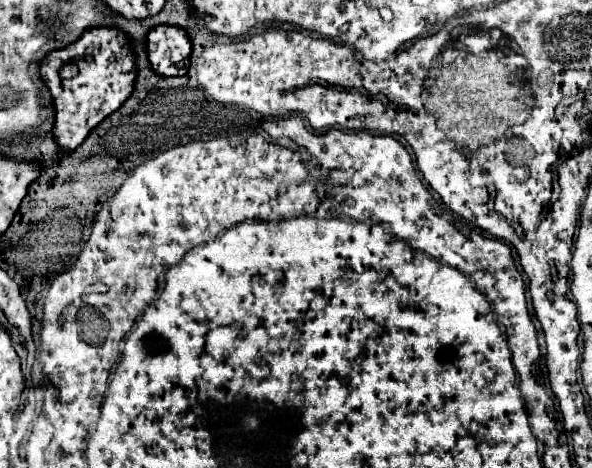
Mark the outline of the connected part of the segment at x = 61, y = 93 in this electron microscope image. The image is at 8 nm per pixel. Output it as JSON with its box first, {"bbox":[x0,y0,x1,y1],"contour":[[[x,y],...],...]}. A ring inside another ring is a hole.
{"bbox":[39,28,135,154],"contour":[[[115,28],[87,30],[77,42],[61,50],[51,50],[39,62],[39,74],[51,92],[55,108],[53,140],[61,154],[73,152],[103,118],[113,114],[129,98],[135,82],[133,70],[135,70],[135,58],[129,48],[129,42],[125,34]],[[67,62],[77,64],[79,68],[75,80],[59,78],[59,68]]]}

